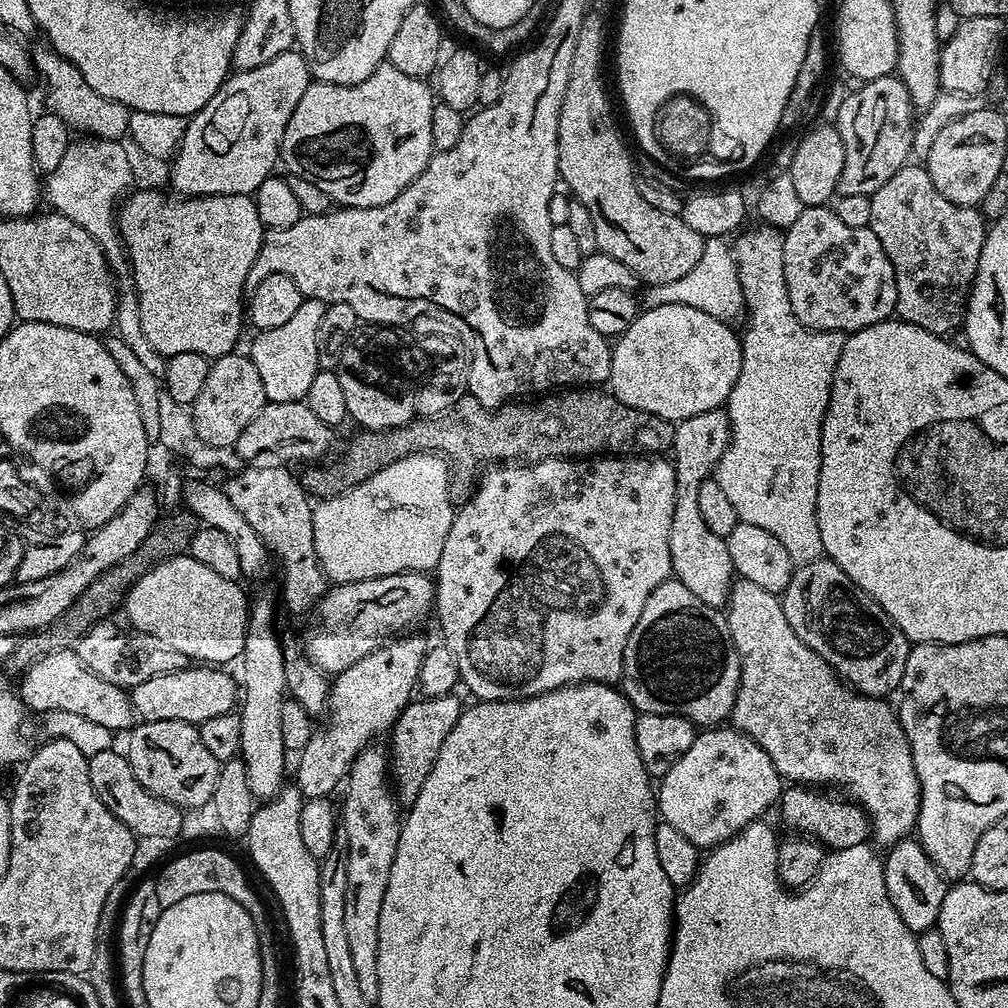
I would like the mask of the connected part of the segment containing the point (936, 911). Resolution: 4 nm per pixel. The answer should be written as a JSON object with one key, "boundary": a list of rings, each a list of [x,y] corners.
{"boundary":[[[902,839],[891,845],[887,852],[888,856],[883,857],[886,894],[890,894],[890,902],[894,902],[898,918],[902,918],[909,930],[917,934],[926,931],[927,928],[937,927],[942,910],[942,898],[946,898],[949,881],[936,869],[934,862],[930,862],[923,846],[915,839]]]}

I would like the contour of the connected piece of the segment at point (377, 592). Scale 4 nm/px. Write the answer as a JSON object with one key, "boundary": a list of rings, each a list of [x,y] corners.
{"boundary":[[[399,572],[382,578],[366,578],[349,584],[333,583],[316,602],[316,628],[303,637],[304,653],[318,670],[335,674],[354,666],[366,654],[389,640],[407,633],[419,620],[433,611],[436,586],[431,575],[423,572]]]}

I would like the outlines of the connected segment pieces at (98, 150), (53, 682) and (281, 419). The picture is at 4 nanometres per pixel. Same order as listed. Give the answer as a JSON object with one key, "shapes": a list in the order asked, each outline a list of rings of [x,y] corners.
{"shapes":[[[[76,138],[69,143],[66,155],[53,172],[47,173],[42,184],[42,196],[47,207],[53,212],[60,212],[70,222],[78,222],[102,250],[112,271],[112,281],[116,283],[116,322],[114,332],[132,351],[132,356],[156,378],[163,377],[166,357],[142,334],[142,314],[138,310],[138,290],[134,286],[134,274],[128,261],[128,251],[120,239],[120,230],[116,227],[118,205],[129,195],[132,184],[132,160],[123,148],[120,140],[100,140]]],[[[72,648],[47,652],[41,660],[28,665],[19,680],[18,695],[25,706],[36,714],[70,710],[70,714],[82,714],[82,718],[90,718],[90,722],[98,722],[98,726],[106,726],[114,734],[127,733],[137,719],[131,695],[82,666]]],[[[268,402],[262,410],[258,410],[258,414],[254,414],[254,422],[238,434],[234,452],[245,460],[245,465],[262,468],[288,466],[293,463],[291,460],[320,462],[332,448],[332,432],[329,424],[321,422],[306,402]]]]}

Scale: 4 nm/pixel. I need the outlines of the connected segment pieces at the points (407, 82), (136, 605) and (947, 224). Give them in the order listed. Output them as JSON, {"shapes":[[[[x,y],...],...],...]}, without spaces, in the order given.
{"shapes":[[[[387,62],[376,67],[374,74],[370,74],[370,78],[366,78],[357,84],[309,83],[306,94],[302,94],[302,98],[298,98],[298,106],[294,106],[294,114],[290,114],[286,134],[280,143],[282,164],[289,168],[287,171],[291,175],[301,176],[318,186],[322,186],[322,190],[326,190],[326,194],[331,196],[337,205],[345,208],[369,208],[370,206],[382,206],[386,202],[394,202],[394,198],[398,198],[398,194],[402,190],[406,190],[406,186],[410,186],[410,182],[414,182],[414,178],[418,178],[418,174],[422,174],[422,170],[426,170],[426,166],[434,154],[430,116],[434,114],[436,103],[438,103],[437,97],[427,79],[402,74],[402,70],[398,70]]],[[[181,554],[171,556],[169,560],[164,560],[160,564],[156,564],[146,574],[142,574],[142,578],[138,578],[138,582],[134,582],[134,586],[128,591],[128,595],[124,598],[122,612],[128,615],[128,620],[133,629],[137,633],[145,636],[152,636],[160,644],[165,644],[170,650],[178,650],[178,654],[186,654],[189,661],[203,662],[208,666],[228,666],[231,660],[239,661],[244,654],[244,643],[246,642],[246,626],[248,625],[248,605],[249,597],[244,597],[244,592],[240,589],[241,585],[234,580],[222,578],[222,574],[214,574],[214,570],[209,570],[207,566],[202,566],[202,562],[198,562],[193,556]]],[[[909,162],[871,196],[868,227],[894,266],[899,319],[922,326],[935,336],[947,337],[952,334],[948,332],[957,331],[964,323],[978,258],[982,258],[986,220],[981,209],[950,202],[934,186],[927,167]]]]}

